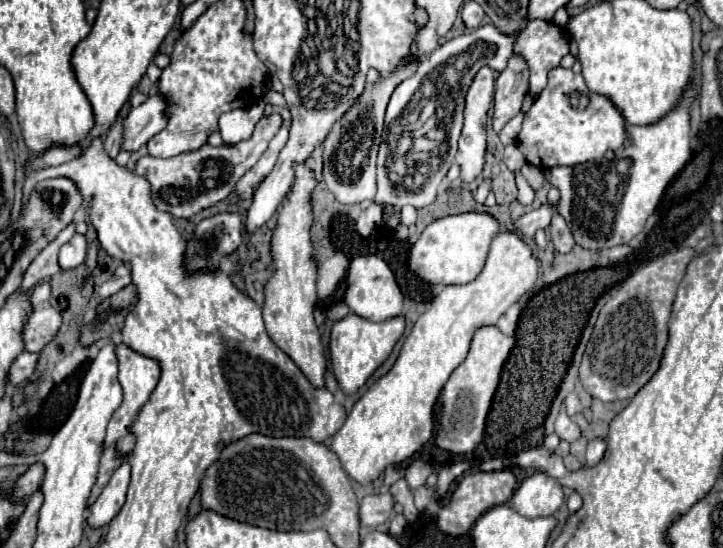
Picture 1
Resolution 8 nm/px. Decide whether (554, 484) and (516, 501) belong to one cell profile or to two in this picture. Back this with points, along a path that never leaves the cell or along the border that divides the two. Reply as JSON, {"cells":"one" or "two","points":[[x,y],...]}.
{"cells":"one","points":[[529,492]]}

